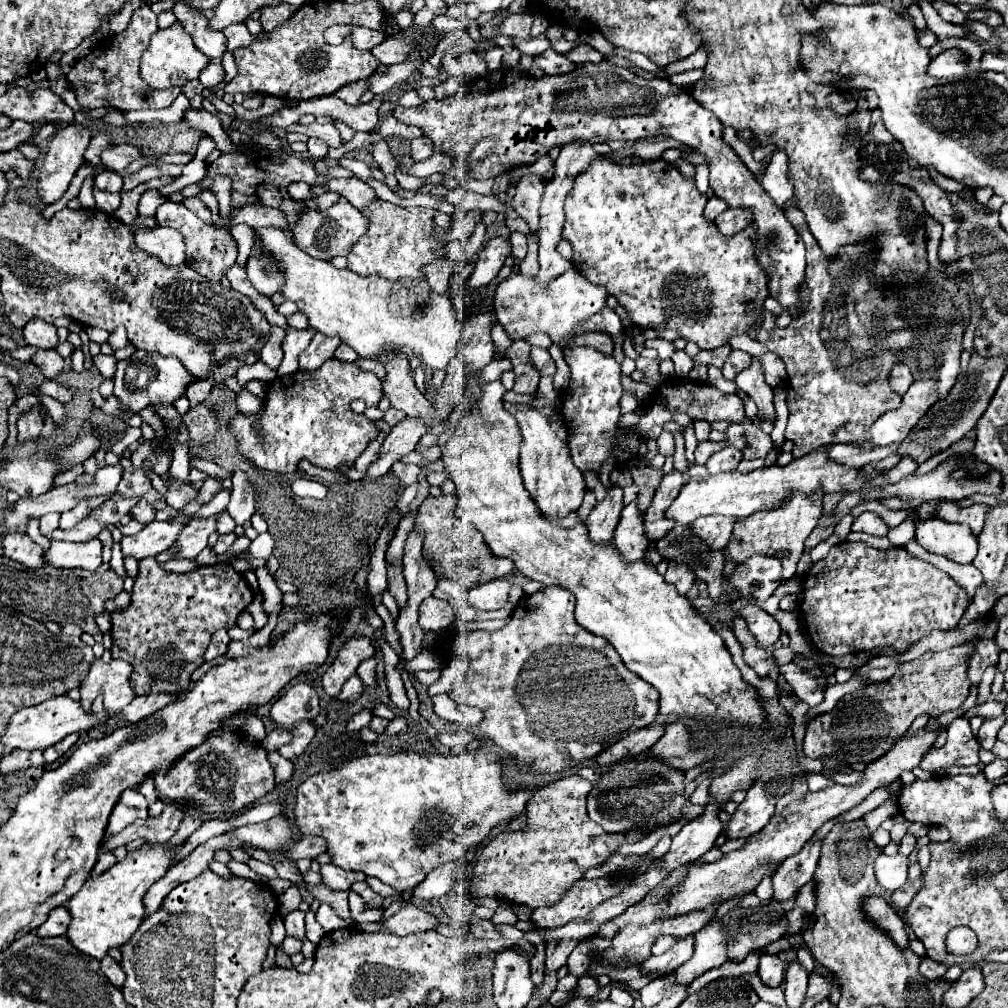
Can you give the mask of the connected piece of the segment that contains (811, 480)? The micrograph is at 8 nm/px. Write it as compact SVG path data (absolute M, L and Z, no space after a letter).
M820 447L818 451L812 451L800 459L794 459L790 465L780 467L764 467L750 473L720 473L720 475L708 475L708 477L696 477L690 479L686 485L682 485L678 497L674 499L672 507L666 509L666 519L678 521L678 523L694 523L698 517L706 515L732 515L732 517L746 517L754 511L760 511L762 507L774 507L788 489L802 489L806 493L812 493L818 485L824 487L824 493L834 493L842 489L860 489L866 479L860 479L860 469L846 467L832 463L828 459L828 451Z

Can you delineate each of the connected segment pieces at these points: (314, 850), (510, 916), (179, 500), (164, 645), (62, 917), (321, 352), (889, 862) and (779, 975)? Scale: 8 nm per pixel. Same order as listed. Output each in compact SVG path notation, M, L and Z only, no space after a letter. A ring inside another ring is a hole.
M308 835L308 837L298 839L290 849L284 851L284 855L292 857L294 861L298 861L298 859L314 859L320 853L326 853L326 851L328 851L328 843L326 843L324 837Z
M504 903L492 917L492 923L508 923L508 925L514 925L518 919L516 919L516 913L512 909L512 905Z
M168 475L168 495L166 495L166 505L170 505L172 509L182 509L184 503L188 503L188 499L196 497L196 489L190 487L190 483L182 485L182 483L176 483L170 479Z
M154 557L142 559L140 573L134 581L132 601L126 609L118 609L110 613L112 619L112 637L116 639L112 657L122 657L136 667L132 673L132 685L136 687L136 695L146 695L148 691L168 691L178 695L188 691L190 675L204 663L204 651L212 639L212 633L218 629L230 629L236 625L236 619L254 599L250 585L244 575L238 573L232 563L216 563L208 567L196 567L190 573L170 573L160 567Z
M64 905L56 907L54 911L50 911L48 919L36 929L36 933L40 937L56 937L56 935L64 935L68 931L68 923L72 921L72 915L68 913L68 909Z
M316 335L312 337L312 343L306 347L304 353L300 353L300 371L316 371L320 369L328 359L332 359L336 347L340 345L340 339Z
M880 855L876 859L876 879L878 883L888 889L888 891L896 891L898 887L902 887L906 883L906 873L908 873L908 859L902 855Z
M762 955L758 965L758 975L764 985L780 987L784 981L784 963L778 955Z

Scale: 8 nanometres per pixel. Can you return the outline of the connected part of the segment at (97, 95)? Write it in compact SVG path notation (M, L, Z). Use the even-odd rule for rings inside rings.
M150 7L138 9L132 15L132 21L128 25L126 31L122 31L120 35L114 35L106 41L102 41L98 45L98 49L92 49L90 55L82 57L80 61L76 61L76 65L68 71L68 81L72 85L72 89L76 91L76 99L82 107L102 107L102 105L114 105L118 109L160 109L160 107L168 107L178 95L180 95L180 87L168 87L164 91L152 89L144 83L144 79L140 77L140 57L146 51L146 47L150 45L150 37L158 31L158 23L156 23L156 15L152 13Z

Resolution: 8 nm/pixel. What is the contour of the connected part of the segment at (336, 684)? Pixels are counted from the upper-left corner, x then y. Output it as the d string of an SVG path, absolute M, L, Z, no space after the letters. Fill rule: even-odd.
M352 637L344 643L344 647L338 651L334 663L326 669L322 677L324 691L330 697L338 697L342 691L342 685L356 673L356 667L362 659L374 657L376 647L372 645L370 637Z

